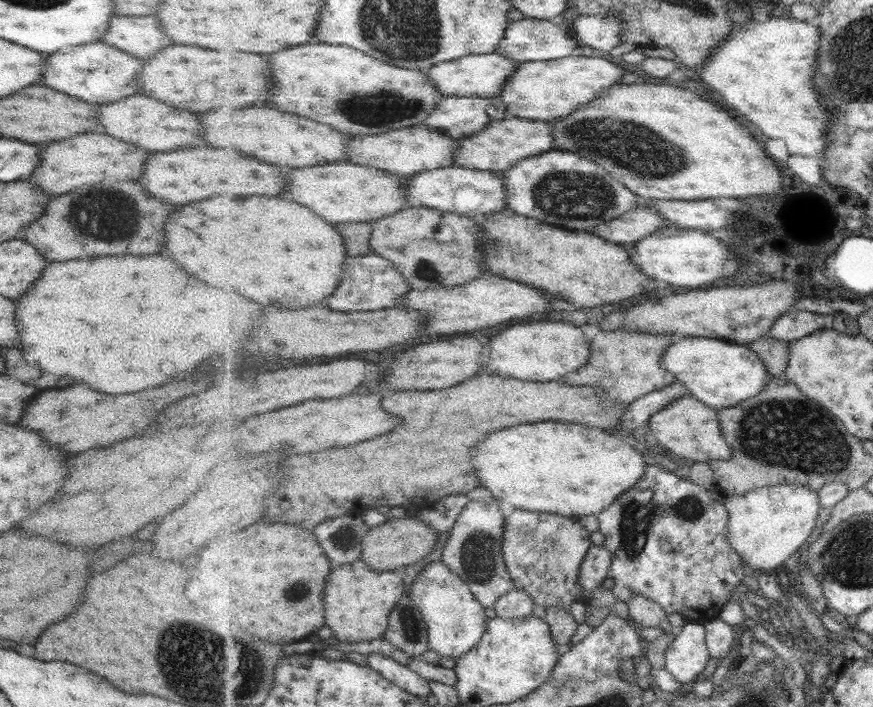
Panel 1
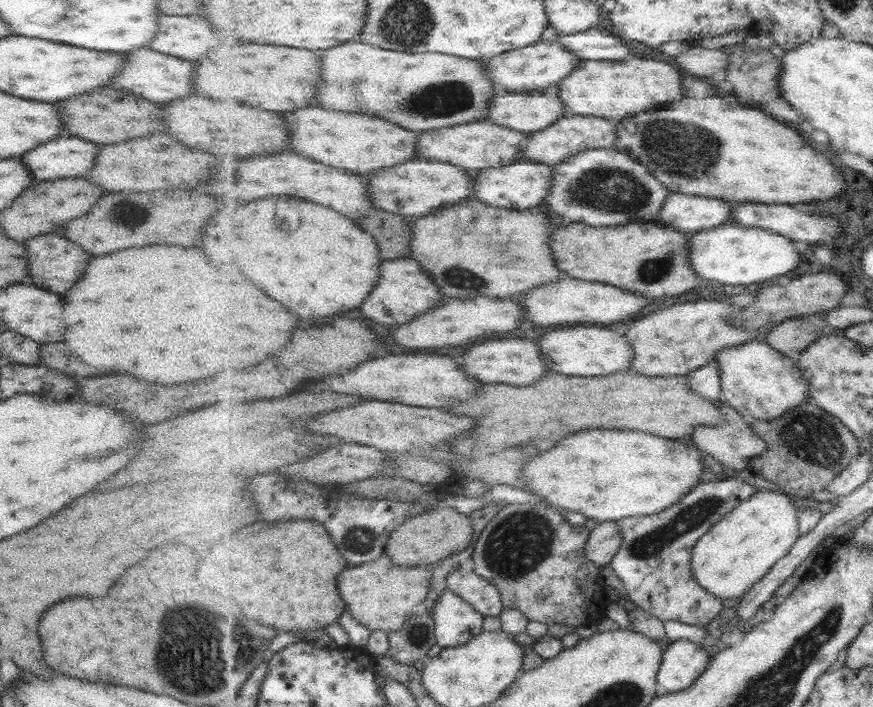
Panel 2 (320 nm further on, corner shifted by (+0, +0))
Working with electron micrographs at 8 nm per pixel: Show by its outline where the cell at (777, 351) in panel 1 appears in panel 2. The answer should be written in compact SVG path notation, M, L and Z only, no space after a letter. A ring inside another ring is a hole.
M812 314L785 319L775 324L763 338L773 348L788 357L796 358L811 342L830 331L825 314Z

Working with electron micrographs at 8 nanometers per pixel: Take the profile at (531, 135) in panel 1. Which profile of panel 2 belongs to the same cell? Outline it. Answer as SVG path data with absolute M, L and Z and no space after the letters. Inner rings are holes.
M567 114L555 125L545 130L531 132L524 143L522 156L533 163L556 165L565 162L575 154L589 149L610 149L616 146L618 128L613 122L597 116Z

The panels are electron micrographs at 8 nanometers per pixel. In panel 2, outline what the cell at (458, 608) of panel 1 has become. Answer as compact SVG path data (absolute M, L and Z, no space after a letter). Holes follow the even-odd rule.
M449 588L430 613L436 624L435 636L442 648L463 646L483 631L484 615Z

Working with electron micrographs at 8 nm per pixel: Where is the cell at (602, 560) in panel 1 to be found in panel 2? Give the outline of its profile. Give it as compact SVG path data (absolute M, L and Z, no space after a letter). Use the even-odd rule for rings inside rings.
M617 521L602 522L590 533L590 539L586 544L586 555L600 566L610 564L622 544Z

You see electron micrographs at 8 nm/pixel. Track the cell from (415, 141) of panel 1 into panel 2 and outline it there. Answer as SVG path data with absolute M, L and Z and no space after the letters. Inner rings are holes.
M486 120L473 123L457 124L454 127L437 128L430 131L419 131L421 158L442 163L454 164L473 172L483 168L497 168L524 160L523 146L530 133L519 132L512 128L489 124Z

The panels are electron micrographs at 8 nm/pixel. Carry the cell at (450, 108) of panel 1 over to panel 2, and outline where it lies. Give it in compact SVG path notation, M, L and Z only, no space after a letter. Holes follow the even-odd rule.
M554 89L546 92L511 93L494 96L487 122L519 132L545 130L567 115L566 104Z

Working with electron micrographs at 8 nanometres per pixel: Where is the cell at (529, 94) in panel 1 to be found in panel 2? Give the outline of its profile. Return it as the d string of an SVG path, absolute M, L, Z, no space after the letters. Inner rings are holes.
M643 54L629 61L584 60L553 89L566 104L567 114L597 116L615 125L631 115L659 110L667 102L681 100L687 94L681 68L660 59L646 59Z

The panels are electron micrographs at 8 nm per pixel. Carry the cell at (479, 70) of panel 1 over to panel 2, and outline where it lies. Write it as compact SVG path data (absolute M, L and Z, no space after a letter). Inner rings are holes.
M557 39L552 42L539 43L505 52L503 55L488 59L490 77L493 82L503 85L507 92L529 93L550 91L564 78L567 78L582 62L582 58L571 54Z

